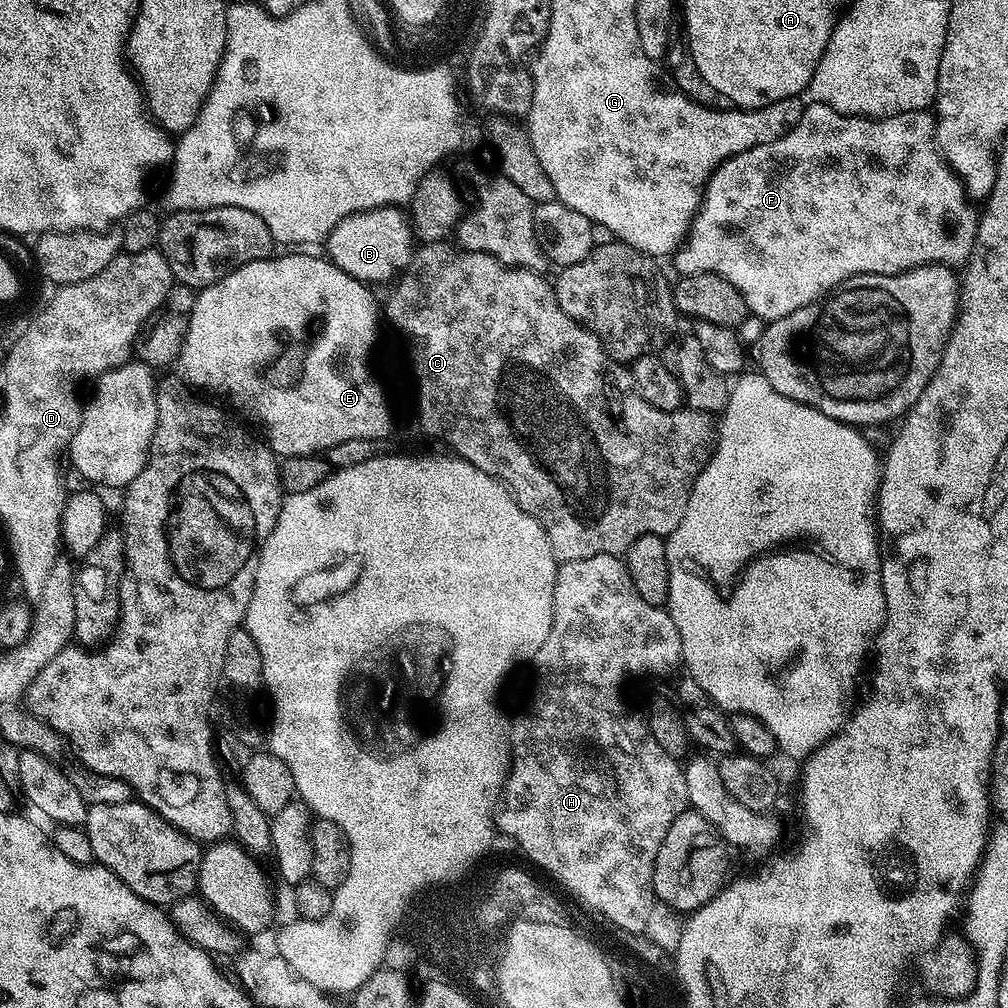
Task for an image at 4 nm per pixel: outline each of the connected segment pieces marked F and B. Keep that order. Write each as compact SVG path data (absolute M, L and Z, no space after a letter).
M809 103L805 107L802 118L798 118L798 126L794 126L782 138L774 142L766 142L746 150L742 154L732 156L716 167L708 183L704 185L704 196L700 200L700 209L692 219L683 244L676 249L677 273L680 276L694 274L714 274L721 276L744 299L749 313L763 322L771 322L794 314L802 306L812 304L816 300L824 300L832 289L837 288L844 280L862 274L878 274L879 276L896 276L900 272L908 272L912 268L927 264L945 264L947 266L967 265L968 256L976 241L976 225L978 212L973 201L964 189L964 183L956 175L956 171L944 161L940 148L936 145L936 117L931 111L903 112L893 116L873 118L871 116L847 116L825 104Z
M389 206L347 216L328 235L327 257L343 272L369 286L377 286L383 280L391 281L408 267L414 251L414 233L409 217L400 212L403 211L399 207Z

